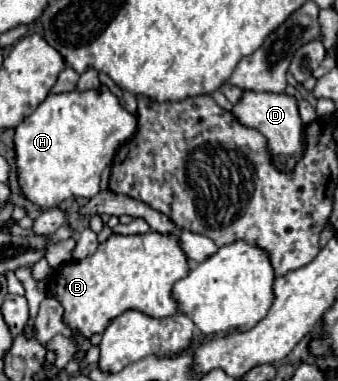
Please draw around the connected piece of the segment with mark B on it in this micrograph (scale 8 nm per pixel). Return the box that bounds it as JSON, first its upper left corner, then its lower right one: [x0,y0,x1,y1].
[47,232,187,338]

